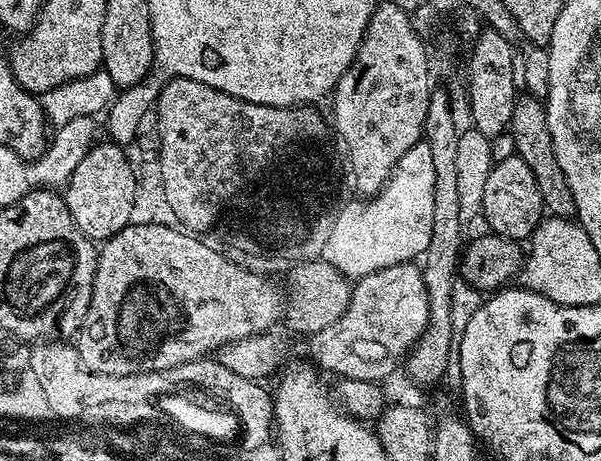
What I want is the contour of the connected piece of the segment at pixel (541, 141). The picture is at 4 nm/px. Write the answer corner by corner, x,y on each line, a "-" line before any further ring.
531,96
517,97
508,130
510,135
512,134
513,144
516,145
515,153
524,158
534,172
534,184
538,184
538,192
544,201
545,211
560,218
572,218
576,212
574,192
570,192
570,184
566,184
566,176
558,164
558,156
554,156
554,144
550,140
550,124
545,103

